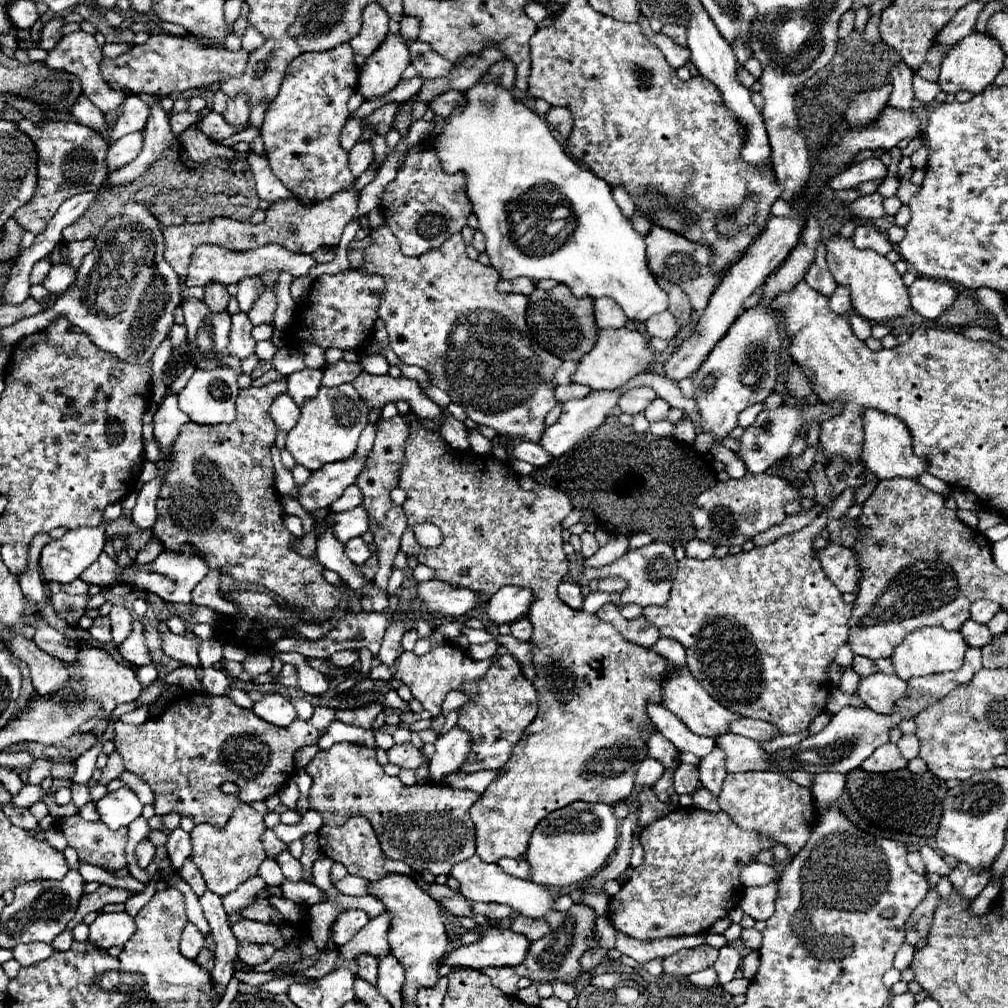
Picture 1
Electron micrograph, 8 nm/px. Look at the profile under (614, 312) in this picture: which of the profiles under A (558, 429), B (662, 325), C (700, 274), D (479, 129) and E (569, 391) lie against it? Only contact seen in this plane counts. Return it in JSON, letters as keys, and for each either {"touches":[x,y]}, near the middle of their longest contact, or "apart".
{"A":"apart","B":"apart","C":"apart","D":{"touches":[616,304]},"E":"apart"}

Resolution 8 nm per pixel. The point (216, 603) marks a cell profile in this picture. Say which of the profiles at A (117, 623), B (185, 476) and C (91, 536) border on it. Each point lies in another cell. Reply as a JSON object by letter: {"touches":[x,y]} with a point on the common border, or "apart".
{"A":"apart","B":{"touches":[217,569]},"C":"apart"}

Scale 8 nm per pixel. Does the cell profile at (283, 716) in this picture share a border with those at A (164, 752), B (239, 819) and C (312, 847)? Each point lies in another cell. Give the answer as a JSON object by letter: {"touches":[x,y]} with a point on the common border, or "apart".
{"A":{"touches":[272,723]},"B":"apart","C":"apart"}

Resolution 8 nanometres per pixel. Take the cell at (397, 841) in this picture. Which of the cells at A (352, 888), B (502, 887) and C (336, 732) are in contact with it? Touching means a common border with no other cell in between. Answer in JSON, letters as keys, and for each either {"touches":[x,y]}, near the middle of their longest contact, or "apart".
{"A":"apart","B":{"touches":[459,862]},"C":{"touches":[349,743]}}

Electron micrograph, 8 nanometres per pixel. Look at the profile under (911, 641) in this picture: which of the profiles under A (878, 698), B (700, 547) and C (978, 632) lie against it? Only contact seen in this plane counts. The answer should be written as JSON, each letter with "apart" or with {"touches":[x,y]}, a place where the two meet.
{"A":{"touches":[899,677]},"B":"apart","C":{"touches":[963,638]}}

